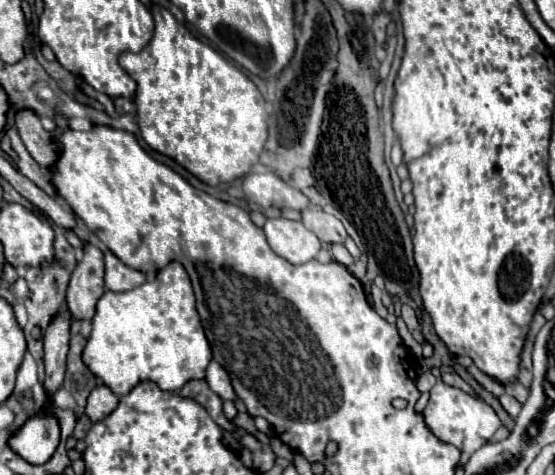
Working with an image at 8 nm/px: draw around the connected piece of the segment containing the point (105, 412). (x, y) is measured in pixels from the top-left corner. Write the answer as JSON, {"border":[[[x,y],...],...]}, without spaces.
{"border":[[[100,385],[88,397],[86,415],[90,417],[92,423],[96,423],[96,421],[108,417],[116,409],[116,405],[118,405],[118,397],[106,385]]]}

